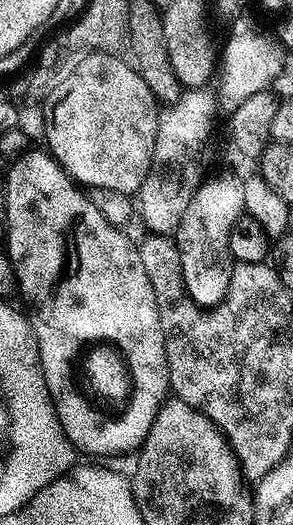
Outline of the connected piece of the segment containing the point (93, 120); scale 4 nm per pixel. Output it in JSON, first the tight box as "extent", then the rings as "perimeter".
{"extent":[43,53,158,196],"perimeter":[[[95,53],[85,57],[58,88],[43,102],[46,149],[68,177],[84,188],[114,189],[132,196],[146,180],[152,163],[154,140],[158,132],[157,98],[135,65],[123,62],[115,53]]]}

